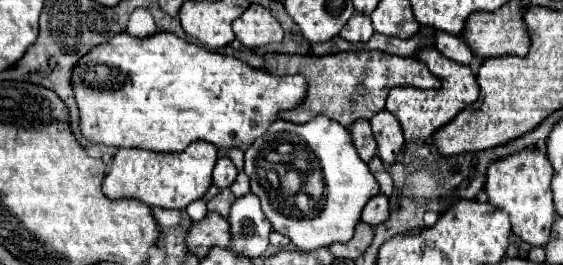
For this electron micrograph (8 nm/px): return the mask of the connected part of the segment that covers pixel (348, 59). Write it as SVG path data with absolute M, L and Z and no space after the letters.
M352 50L336 52L328 56L286 56L286 54L266 54L266 70L272 74L302 74L308 80L308 96L296 110L286 110L280 114L282 120L306 124L314 116L324 114L344 128L350 128L354 120L370 120L376 112L384 110L386 94L396 86L412 88L440 88L440 80L430 74L430 70L416 58L392 56L382 50Z

